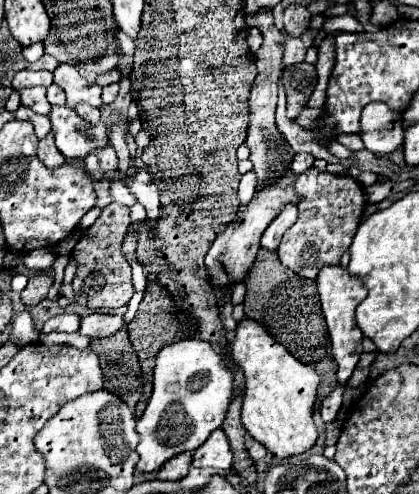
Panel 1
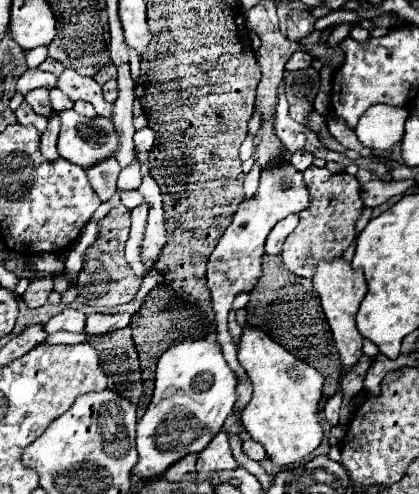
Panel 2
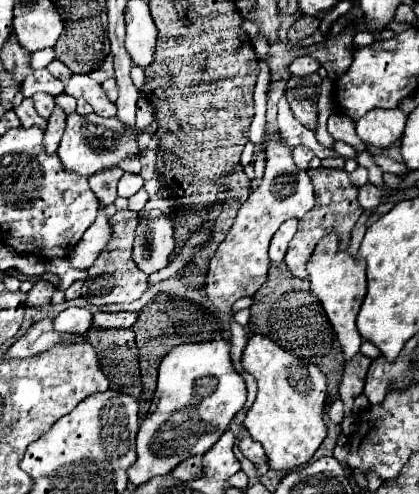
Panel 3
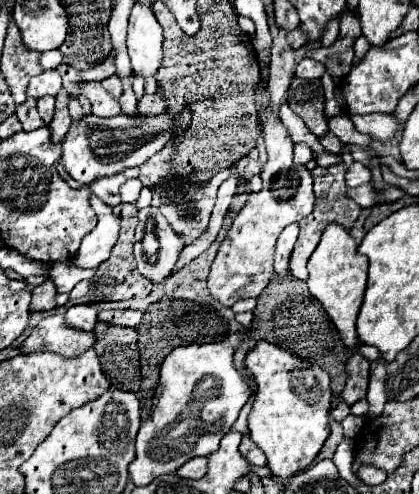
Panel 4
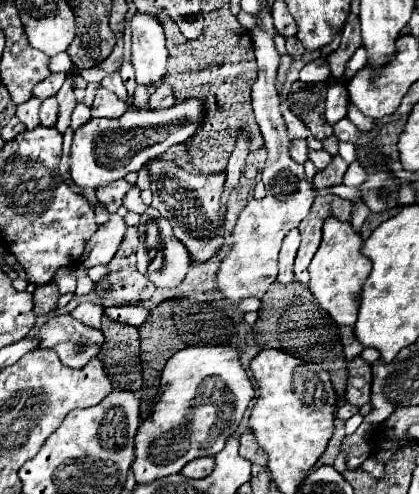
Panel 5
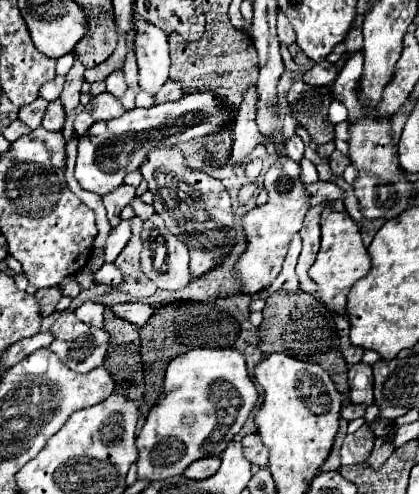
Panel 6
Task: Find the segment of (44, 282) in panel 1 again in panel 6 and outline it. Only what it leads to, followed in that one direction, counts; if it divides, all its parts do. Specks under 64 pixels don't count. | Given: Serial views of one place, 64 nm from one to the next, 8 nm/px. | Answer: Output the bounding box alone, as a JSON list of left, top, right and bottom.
[34,286,62,316]

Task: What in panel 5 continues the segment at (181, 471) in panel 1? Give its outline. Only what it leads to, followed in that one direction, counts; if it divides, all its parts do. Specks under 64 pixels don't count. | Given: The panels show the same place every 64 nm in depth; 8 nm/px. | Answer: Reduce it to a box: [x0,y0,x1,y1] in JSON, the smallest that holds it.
[182,458,214,478]

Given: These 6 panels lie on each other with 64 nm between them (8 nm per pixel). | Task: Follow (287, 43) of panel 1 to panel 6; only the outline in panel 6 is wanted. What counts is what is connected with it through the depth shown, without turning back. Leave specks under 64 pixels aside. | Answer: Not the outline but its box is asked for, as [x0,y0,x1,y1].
[302,60,336,86]

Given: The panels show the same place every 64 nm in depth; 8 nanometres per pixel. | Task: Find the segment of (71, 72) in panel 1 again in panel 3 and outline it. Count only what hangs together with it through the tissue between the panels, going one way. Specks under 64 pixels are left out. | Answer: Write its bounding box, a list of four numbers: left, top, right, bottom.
[64,74,116,116]

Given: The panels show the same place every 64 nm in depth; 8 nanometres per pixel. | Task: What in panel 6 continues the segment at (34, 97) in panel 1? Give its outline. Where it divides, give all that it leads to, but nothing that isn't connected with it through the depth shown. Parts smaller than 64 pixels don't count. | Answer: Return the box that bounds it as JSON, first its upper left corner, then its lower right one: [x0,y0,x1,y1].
[42,100,64,132]

